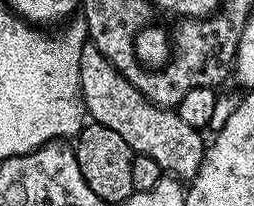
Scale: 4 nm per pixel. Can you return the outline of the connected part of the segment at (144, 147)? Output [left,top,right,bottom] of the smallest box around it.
[78,43,206,179]

